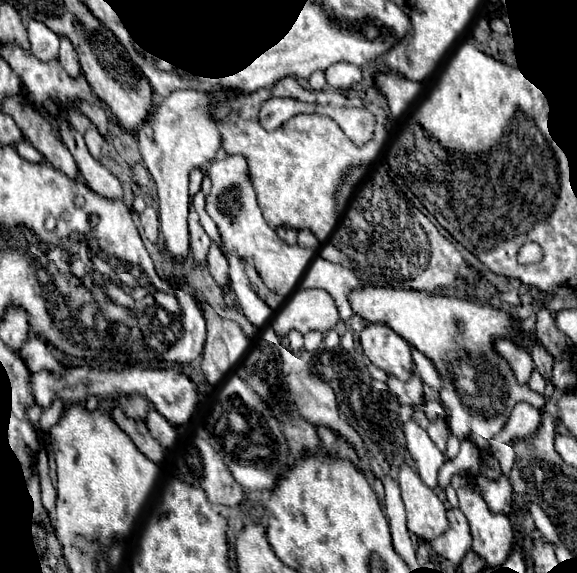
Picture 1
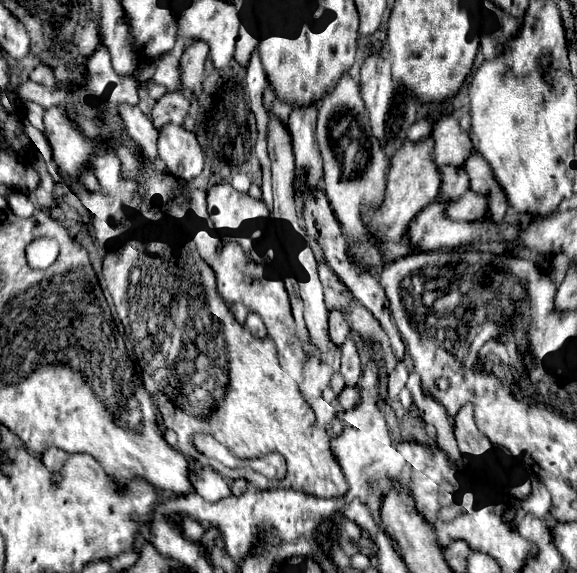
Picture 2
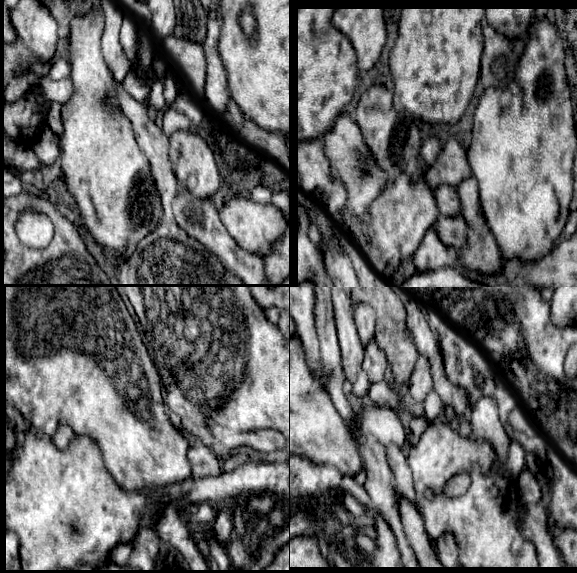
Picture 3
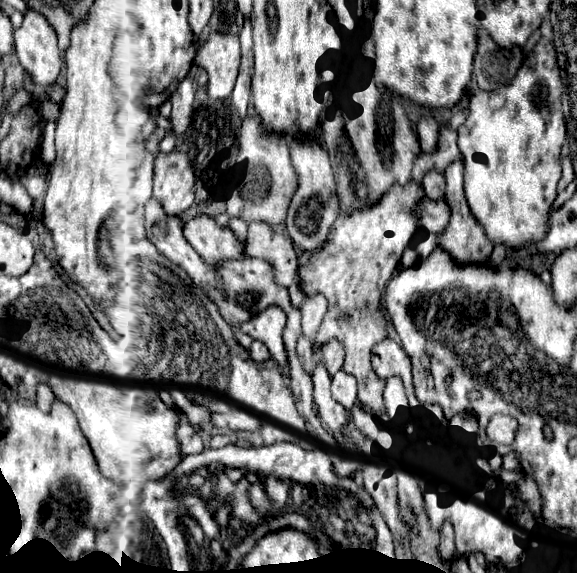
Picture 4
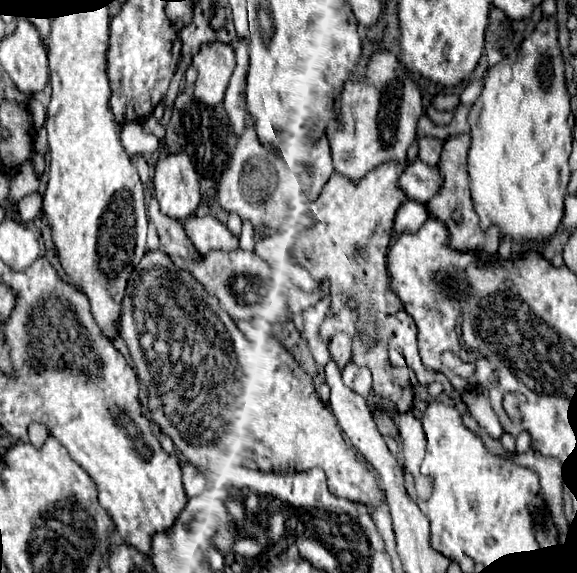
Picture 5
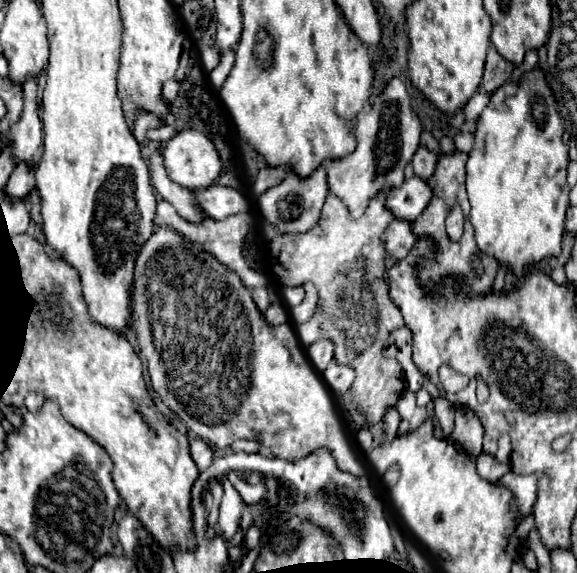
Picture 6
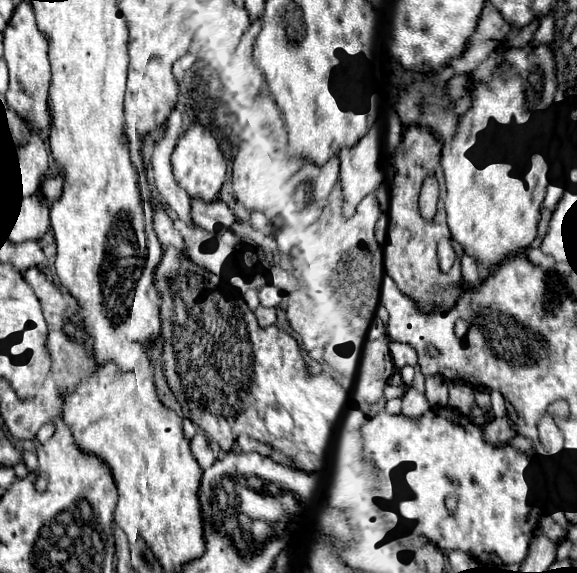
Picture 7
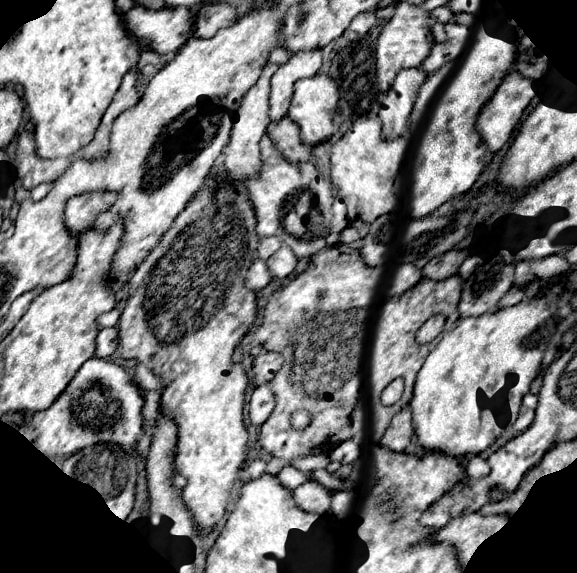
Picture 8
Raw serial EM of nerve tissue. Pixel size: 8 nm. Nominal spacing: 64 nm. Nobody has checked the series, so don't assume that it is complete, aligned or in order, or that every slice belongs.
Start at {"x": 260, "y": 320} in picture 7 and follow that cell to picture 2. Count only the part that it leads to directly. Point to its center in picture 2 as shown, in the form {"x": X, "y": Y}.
{"x": 258, "y": 329}

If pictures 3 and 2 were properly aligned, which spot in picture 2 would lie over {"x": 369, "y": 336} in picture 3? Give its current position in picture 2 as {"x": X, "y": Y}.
{"x": 341, "y": 343}

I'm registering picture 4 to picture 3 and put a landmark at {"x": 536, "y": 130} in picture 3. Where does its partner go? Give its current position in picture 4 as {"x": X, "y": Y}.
{"x": 530, "y": 125}

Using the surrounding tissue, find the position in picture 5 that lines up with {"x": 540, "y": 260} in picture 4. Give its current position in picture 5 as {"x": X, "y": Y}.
{"x": 553, "y": 247}

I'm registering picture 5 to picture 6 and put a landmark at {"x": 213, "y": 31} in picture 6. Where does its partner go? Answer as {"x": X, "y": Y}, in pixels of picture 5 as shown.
{"x": 226, "y": 31}

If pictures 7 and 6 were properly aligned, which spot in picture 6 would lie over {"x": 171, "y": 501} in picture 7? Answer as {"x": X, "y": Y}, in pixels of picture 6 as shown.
{"x": 168, "y": 494}

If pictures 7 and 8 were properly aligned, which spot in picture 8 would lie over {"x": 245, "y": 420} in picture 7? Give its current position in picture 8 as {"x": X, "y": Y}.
{"x": 155, "y": 354}

